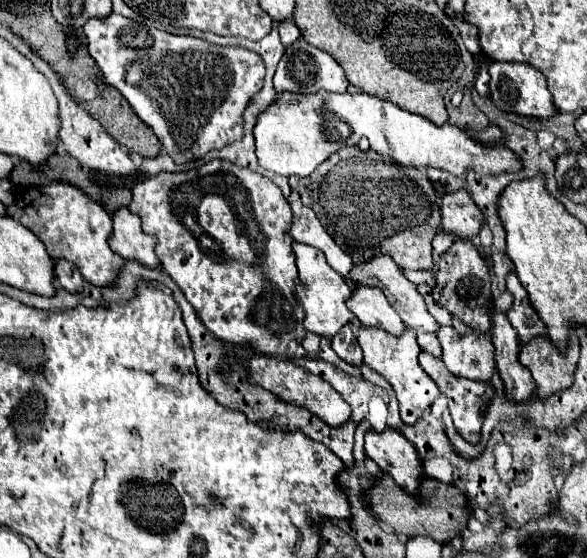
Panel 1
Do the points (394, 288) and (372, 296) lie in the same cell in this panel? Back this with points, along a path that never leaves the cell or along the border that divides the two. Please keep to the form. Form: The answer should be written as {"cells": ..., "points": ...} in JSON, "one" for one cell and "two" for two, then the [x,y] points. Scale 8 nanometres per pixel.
{"cells":"two","points":[[359,285],[377,286],[377,288],[380,288],[385,293],[392,309],[395,310],[406,324],[406,327]]}

